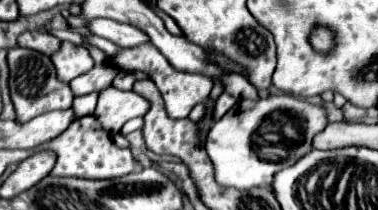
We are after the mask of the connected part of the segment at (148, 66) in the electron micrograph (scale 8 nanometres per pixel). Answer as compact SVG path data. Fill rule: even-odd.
M84 36L84 38L86 38L86 42L90 46L100 48L106 54L108 64L116 66L118 70L122 70L122 72L134 72L134 70L138 70L138 72L144 72L150 78L154 78L154 82L156 82L156 86L158 86L164 102L166 102L168 116L172 116L172 118L186 118L190 114L190 110L194 108L194 104L204 102L210 96L212 80L208 80L208 76L176 70L172 64L168 64L168 60L160 54L160 50L156 46L152 46L150 42L144 42L144 44L136 46L136 48L120 48L120 46L112 44L110 40L102 40L98 36Z

